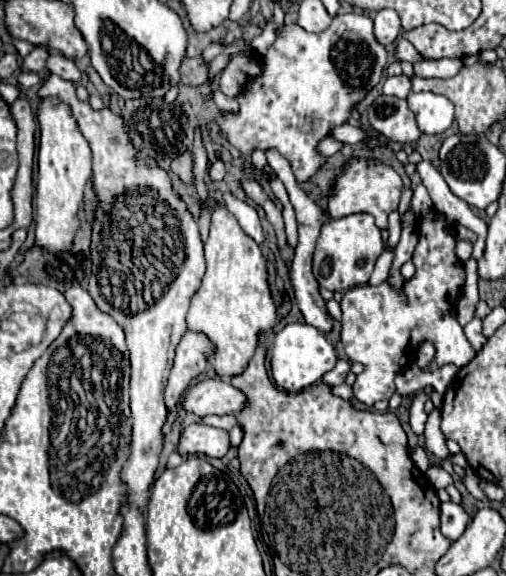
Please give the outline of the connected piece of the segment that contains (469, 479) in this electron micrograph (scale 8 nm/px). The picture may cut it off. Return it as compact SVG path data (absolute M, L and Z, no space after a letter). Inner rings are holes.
M468 467L465 469L465 475L462 478L462 482L464 483L466 489L470 494L478 500L487 501L485 494L479 488L480 478L476 475L476 472Z

